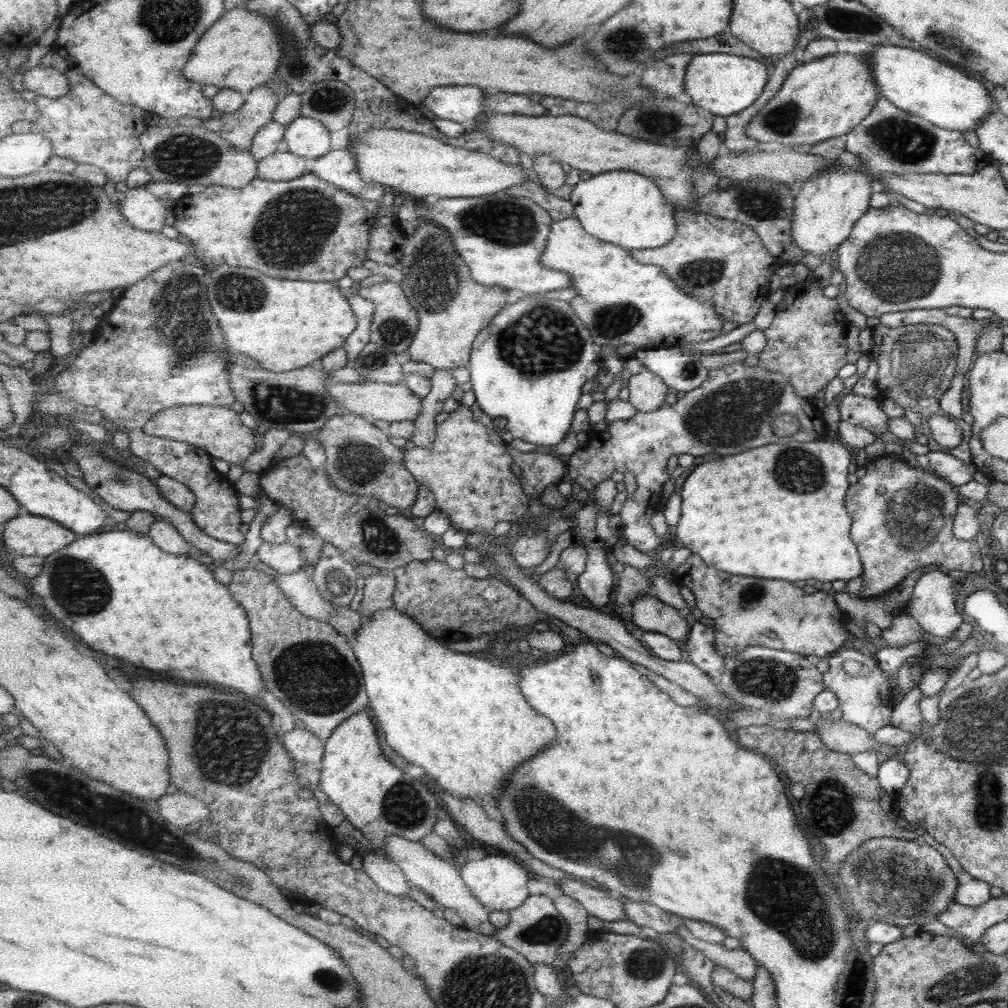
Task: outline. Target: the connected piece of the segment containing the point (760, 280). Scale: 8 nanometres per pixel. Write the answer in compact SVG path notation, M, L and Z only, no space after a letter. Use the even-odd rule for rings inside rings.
M697 209L677 212L677 236L667 246L657 249L633 249L633 259L639 263L663 266L687 294L714 302L716 311L727 321L751 322L761 302L770 295L769 276L773 274L773 256L767 254L751 227Z

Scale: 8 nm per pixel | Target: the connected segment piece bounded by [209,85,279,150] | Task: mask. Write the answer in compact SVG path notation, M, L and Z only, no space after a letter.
M259 86L253 90L244 90L242 94L245 97L245 104L235 113L224 113L220 118L211 119L209 121L210 127L229 142L236 146L238 150L250 150L252 148L253 139L259 129L265 124L273 121L273 113L279 104L279 96L275 94L275 90L269 90L271 86Z

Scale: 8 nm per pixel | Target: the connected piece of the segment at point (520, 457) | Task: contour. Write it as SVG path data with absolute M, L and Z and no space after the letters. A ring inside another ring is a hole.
M509 444L507 452L512 454L513 463L522 469L520 481L530 499L540 499L548 486L561 484L567 477L567 464L551 454L520 452Z

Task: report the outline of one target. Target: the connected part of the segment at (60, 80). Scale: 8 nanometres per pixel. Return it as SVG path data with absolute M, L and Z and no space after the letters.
M40 65L26 71L23 86L30 96L43 95L49 98L61 98L71 93L71 82L67 73Z

